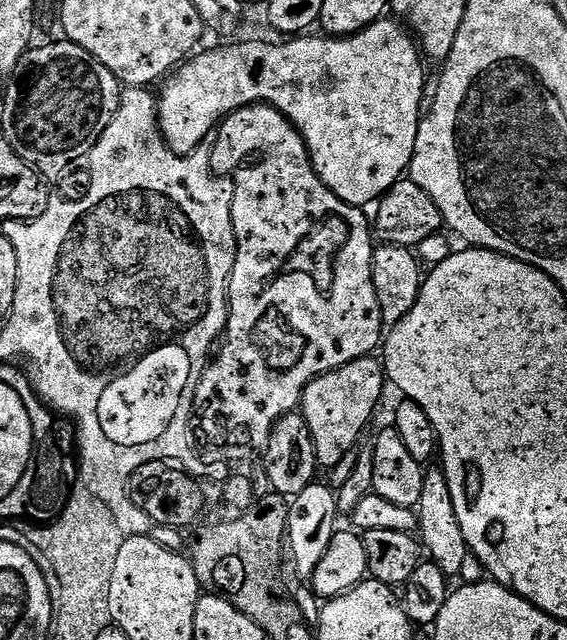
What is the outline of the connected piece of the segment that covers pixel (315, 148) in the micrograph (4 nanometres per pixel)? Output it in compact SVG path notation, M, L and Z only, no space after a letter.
M393 17L379 18L370 27L364 27L359 33L348 37L322 37L320 34L317 34L318 36L313 34L305 33L300 37L281 41L285 43L233 43L230 47L217 47L214 51L205 52L202 50L200 53L186 58L185 62L164 80L165 88L159 91L157 120L166 145L177 155L192 155L202 146L201 142L205 138L208 140L214 134L215 128L225 116L233 111L243 109L250 103L268 103L270 107L283 113L283 117L287 117L293 122L293 127L303 137L303 141L307 145L309 160L315 173L321 178L323 185L327 185L327 189L331 189L331 193L335 193L335 197L339 197L352 207L362 209L368 208L368 203L376 204L381 196L386 195L395 184L401 182L409 170L409 162L415 153L415 137L419 133L419 125L423 118L421 102L425 99L425 67L421 64L422 52L412 34Z

